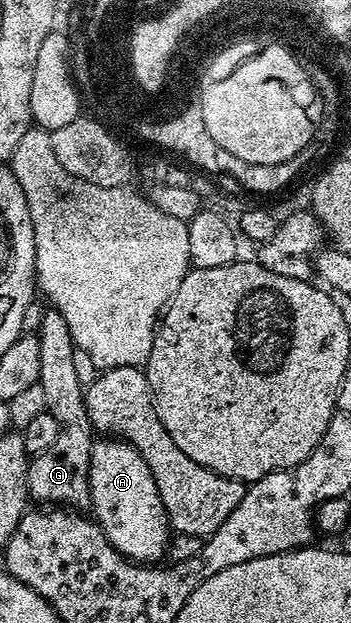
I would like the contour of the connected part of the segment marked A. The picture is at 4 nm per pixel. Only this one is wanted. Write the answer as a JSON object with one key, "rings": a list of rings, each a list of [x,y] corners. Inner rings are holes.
{"rings":[[[111,436],[101,437],[92,443],[88,483],[90,510],[93,510],[91,513],[110,544],[114,544],[120,554],[125,554],[133,562],[159,563],[168,548],[170,527],[162,508],[162,496],[158,496],[158,484],[154,484],[154,476],[150,476],[146,460],[138,456],[129,442],[119,441]]]}

